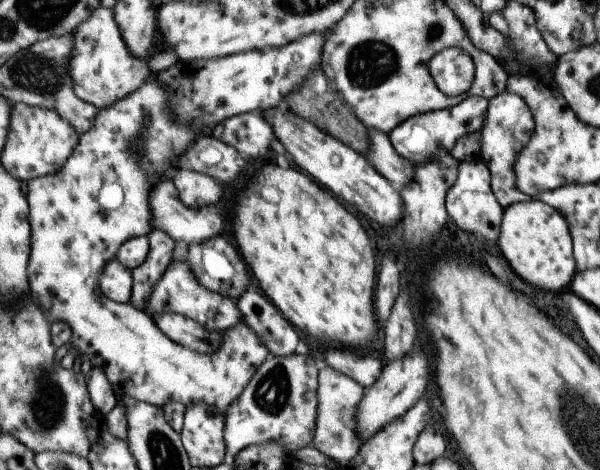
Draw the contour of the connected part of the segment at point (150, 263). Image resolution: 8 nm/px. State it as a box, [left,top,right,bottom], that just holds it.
[129,229,175,310]

